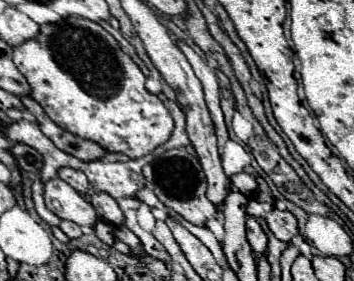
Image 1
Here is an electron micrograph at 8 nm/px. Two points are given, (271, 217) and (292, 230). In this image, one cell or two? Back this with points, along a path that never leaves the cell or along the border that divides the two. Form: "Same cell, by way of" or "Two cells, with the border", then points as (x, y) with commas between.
Same cell, by way of (288, 217)

